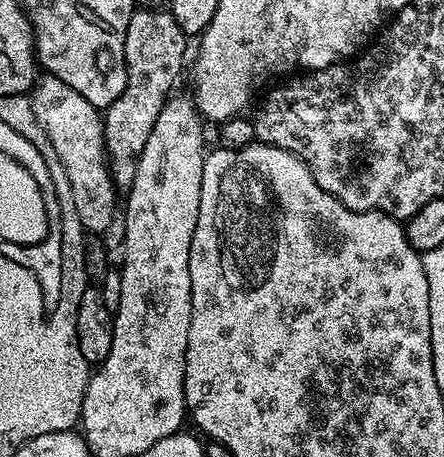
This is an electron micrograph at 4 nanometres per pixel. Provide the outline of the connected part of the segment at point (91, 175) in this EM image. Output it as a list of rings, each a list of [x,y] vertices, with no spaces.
[[[43,73],[35,81],[28,97],[32,112],[54,149],[57,165],[60,170],[62,165],[62,170],[66,173],[66,182],[70,185],[69,205],[78,217],[78,223],[83,231],[90,233],[91,230],[96,236],[101,235],[114,221],[116,187],[110,176],[102,131],[103,115],[99,107],[88,104],[88,100],[84,100],[84,96],[76,92],[76,88],[48,73]]]

